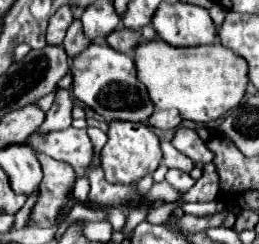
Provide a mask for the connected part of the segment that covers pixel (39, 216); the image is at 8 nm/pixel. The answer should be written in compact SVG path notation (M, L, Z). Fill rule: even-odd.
M36 153L42 171L44 171L44 179L40 185L40 195L36 205L32 207L30 219L26 225L36 225L36 227L50 227L56 221L56 213L60 211L60 207L66 203L66 197L72 191L76 173L74 169L64 163L64 161L56 161L44 153Z

